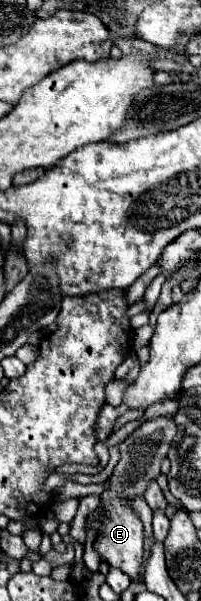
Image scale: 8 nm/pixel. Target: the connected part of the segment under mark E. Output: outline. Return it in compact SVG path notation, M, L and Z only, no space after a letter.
M161 416L143 422L125 442L119 444L119 462L107 480L107 490L101 494L101 516L103 520L89 520L89 530L97 532L93 548L99 554L101 560L105 560L109 566L121 568L125 574L135 580L139 576L139 566L143 562L143 522L139 514L131 506L129 496L143 496L147 490L147 484L151 480L157 480L161 474L161 462L167 458L167 452L171 448L171 440L177 436L177 424L171 416Z

